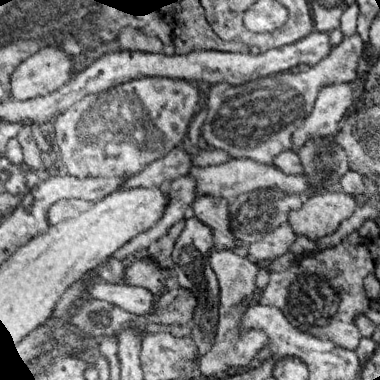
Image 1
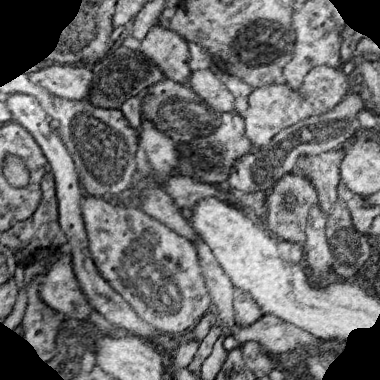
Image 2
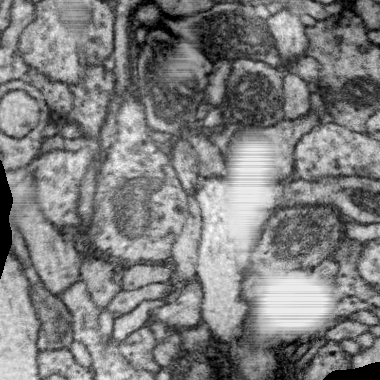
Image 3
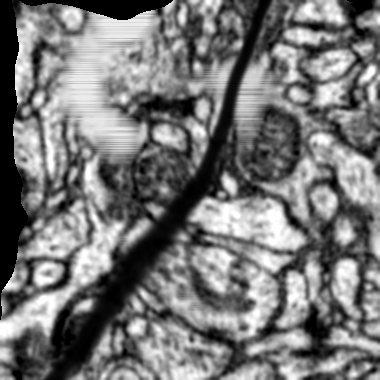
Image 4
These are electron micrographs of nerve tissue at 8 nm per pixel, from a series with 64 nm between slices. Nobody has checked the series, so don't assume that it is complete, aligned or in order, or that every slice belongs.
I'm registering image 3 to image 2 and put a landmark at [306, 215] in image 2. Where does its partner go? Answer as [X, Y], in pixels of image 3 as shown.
[299, 259]

